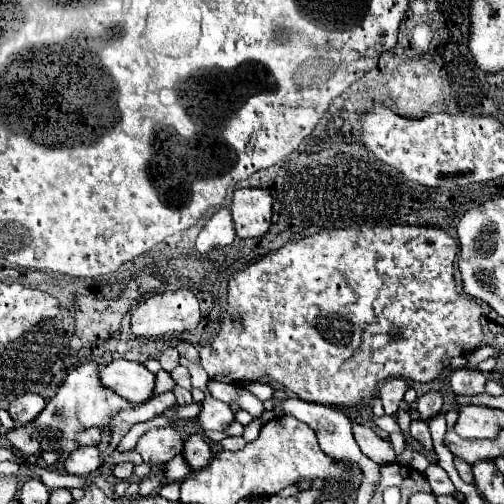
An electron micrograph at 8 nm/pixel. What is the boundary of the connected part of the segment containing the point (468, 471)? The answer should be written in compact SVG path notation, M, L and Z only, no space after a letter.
M456 458L456 460L454 460L454 466L456 466L456 470L458 470L460 478L462 478L466 484L472 484L472 466L470 466L468 462L460 460L460 458Z

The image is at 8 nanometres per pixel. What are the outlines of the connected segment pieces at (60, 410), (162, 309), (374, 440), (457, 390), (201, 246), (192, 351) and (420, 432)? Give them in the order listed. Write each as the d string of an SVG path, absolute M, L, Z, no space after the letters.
M84 362L78 368L70 370L64 384L58 388L56 396L46 404L46 408L40 412L36 420L32 420L26 426L18 426L16 430L8 432L6 438L22 452L22 454L40 454L46 450L54 450L60 454L70 454L78 448L76 434L84 428L98 426L104 428L110 424L110 420L126 408L134 408L128 400L122 396L116 396L110 388L104 388L100 384L98 364L96 362Z
M186 288L156 294L132 312L132 332L136 336L162 336L170 332L186 332L194 330L198 322L198 300Z
M354 422L352 424L352 432L354 432L354 438L362 450L364 456L368 456L370 460L378 462L378 464L390 464L396 460L396 454L390 446L390 442L386 442L384 438L380 438L368 424L358 424Z
M474 368L452 370L450 386L452 386L454 394L468 394L468 396L482 394L484 386L486 386L486 376Z
M220 208L202 228L202 232L198 234L196 240L196 250L198 252L208 252L216 246L228 246L232 244L236 238L234 232L234 222L232 222L232 214L228 208Z
M181 342L177 346L177 350L181 356L190 360L190 362L198 362L199 361L198 350L191 343Z
M412 420L410 424L410 432L416 440L420 440L424 446L432 448L432 438L430 438L430 430L428 430L428 424L424 420Z

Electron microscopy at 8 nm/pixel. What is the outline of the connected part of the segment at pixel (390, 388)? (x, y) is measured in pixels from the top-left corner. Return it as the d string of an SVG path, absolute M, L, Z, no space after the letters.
M394 378L394 380L388 380L382 384L380 388L380 398L382 398L382 406L384 406L384 412L394 416L396 410L398 410L398 404L402 402L404 398L404 392L410 388L410 384L406 380L400 380L400 378Z

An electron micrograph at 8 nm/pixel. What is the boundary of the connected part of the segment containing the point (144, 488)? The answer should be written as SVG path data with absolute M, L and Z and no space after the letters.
M152 466L152 474L140 482L138 494L140 494L140 496L150 496L150 494L162 484L162 480L164 480L164 476L162 476L162 466Z

